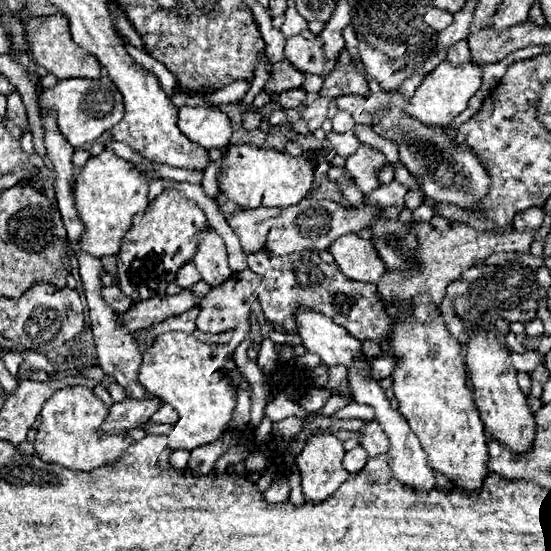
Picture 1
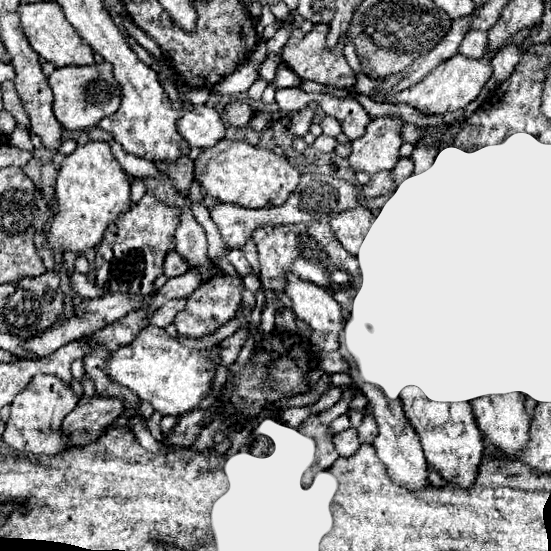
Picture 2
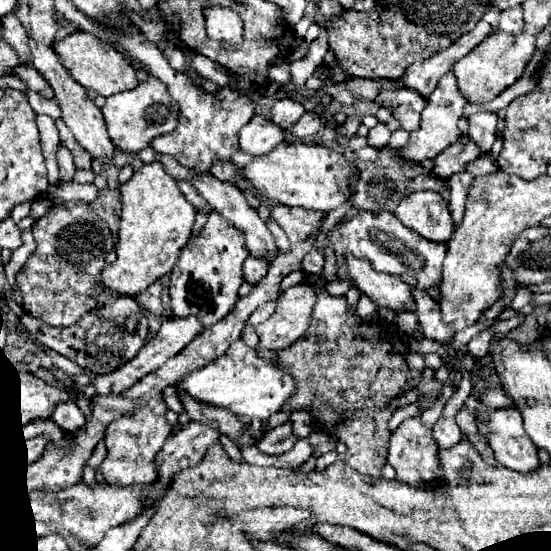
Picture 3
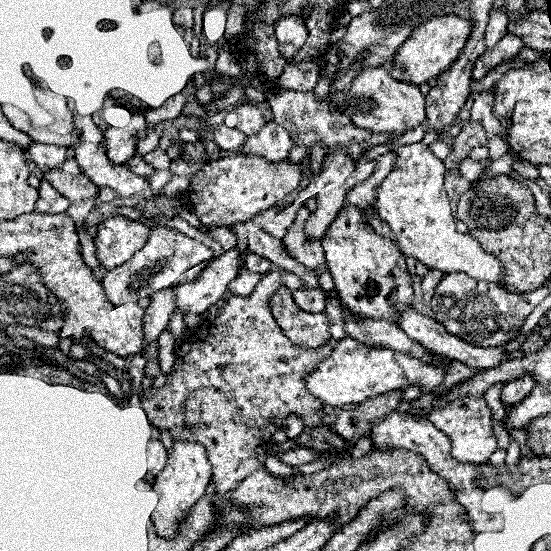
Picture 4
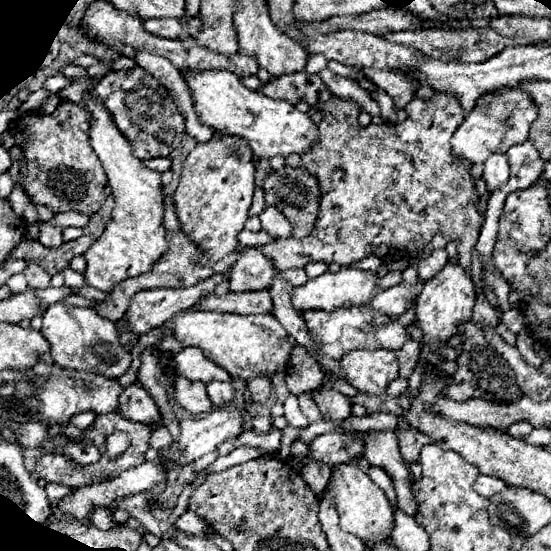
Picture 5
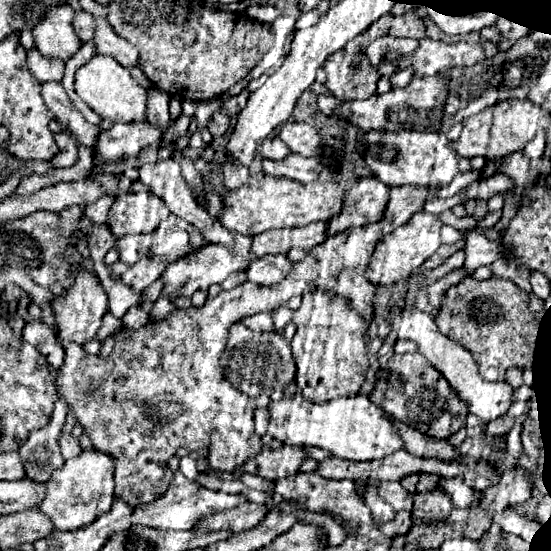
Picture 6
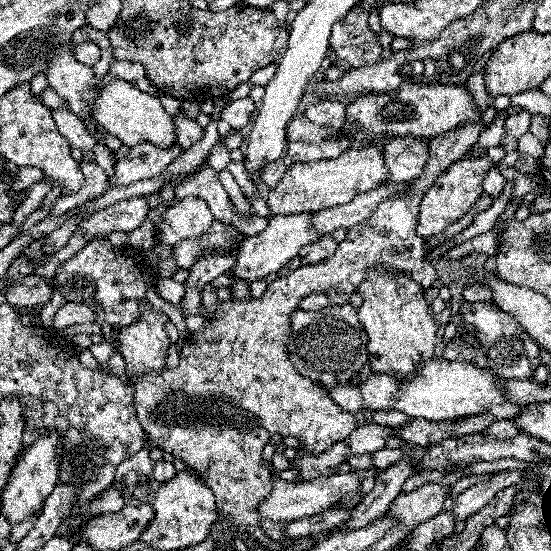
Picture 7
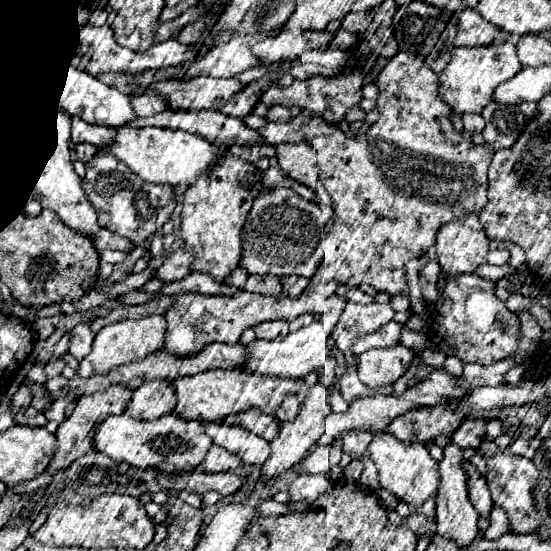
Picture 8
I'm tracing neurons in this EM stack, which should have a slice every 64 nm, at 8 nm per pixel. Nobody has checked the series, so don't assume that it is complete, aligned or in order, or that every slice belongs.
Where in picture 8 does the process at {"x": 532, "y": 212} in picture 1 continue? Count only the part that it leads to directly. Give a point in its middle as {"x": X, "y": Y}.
{"x": 527, "y": 447}

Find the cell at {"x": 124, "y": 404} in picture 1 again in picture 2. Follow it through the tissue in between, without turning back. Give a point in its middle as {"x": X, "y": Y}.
{"x": 92, "y": 417}

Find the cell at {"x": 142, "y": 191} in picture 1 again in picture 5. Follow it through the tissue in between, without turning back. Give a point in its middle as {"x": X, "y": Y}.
{"x": 134, "y": 238}

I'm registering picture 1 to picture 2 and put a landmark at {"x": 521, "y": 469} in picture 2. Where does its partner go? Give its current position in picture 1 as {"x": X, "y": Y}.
{"x": 533, "y": 479}

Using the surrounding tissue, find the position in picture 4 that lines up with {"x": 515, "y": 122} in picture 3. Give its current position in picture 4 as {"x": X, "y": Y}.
{"x": 16, "y": 163}

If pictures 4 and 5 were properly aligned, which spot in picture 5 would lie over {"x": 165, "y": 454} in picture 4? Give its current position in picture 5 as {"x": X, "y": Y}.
{"x": 481, "y": 170}

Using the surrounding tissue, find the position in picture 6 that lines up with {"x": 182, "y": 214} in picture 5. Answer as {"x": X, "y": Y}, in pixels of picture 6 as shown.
{"x": 356, "y": 309}

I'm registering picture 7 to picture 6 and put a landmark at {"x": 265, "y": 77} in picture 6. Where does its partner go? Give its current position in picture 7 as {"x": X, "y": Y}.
{"x": 275, "y": 63}

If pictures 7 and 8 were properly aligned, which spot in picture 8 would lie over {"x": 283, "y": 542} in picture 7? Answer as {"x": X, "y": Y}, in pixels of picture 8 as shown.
{"x": 379, "y": 28}

